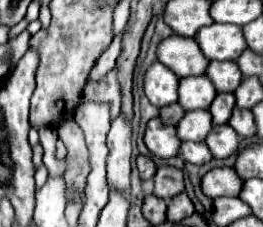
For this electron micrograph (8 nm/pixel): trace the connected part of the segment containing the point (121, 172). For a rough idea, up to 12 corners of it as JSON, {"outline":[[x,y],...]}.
{"outline":[[121,112],[107,134],[109,186],[127,192],[131,120]]}

